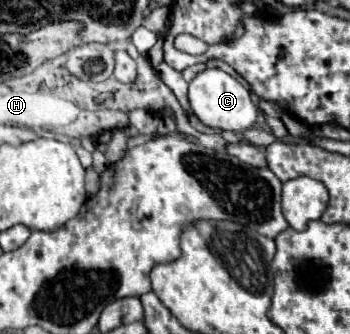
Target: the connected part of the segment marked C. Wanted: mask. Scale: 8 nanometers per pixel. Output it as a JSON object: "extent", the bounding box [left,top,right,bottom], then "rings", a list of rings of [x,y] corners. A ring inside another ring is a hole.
{"extent":[189,68,259,132],"rings":[[[213,68],[213,70],[203,70],[189,82],[189,102],[193,114],[205,124],[215,130],[231,130],[231,132],[245,132],[253,128],[259,108],[253,104],[249,90],[245,84],[241,84],[237,78],[229,76],[227,72]]]}

